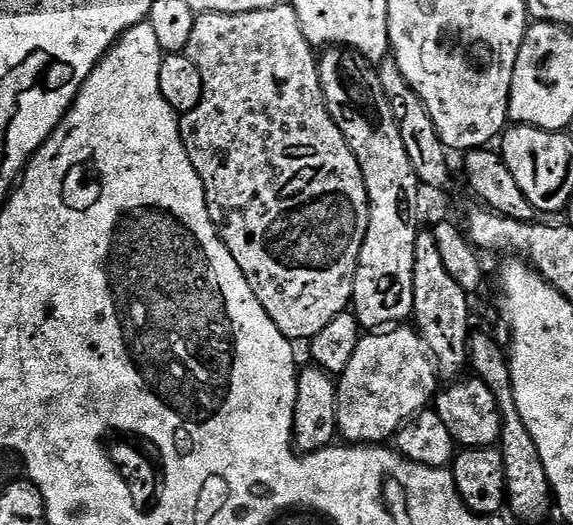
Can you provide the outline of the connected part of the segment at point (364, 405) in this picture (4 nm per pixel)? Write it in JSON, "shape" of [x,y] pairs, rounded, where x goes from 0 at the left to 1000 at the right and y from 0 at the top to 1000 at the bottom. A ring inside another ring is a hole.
{"shape":[[[712,625],[637,634],[618,678],[611,678],[611,693],[592,714],[590,815],[592,832],[602,844],[675,844],[689,836],[707,804],[721,802],[756,764],[764,743],[763,699],[731,634],[719,625],[705,627]]]}

